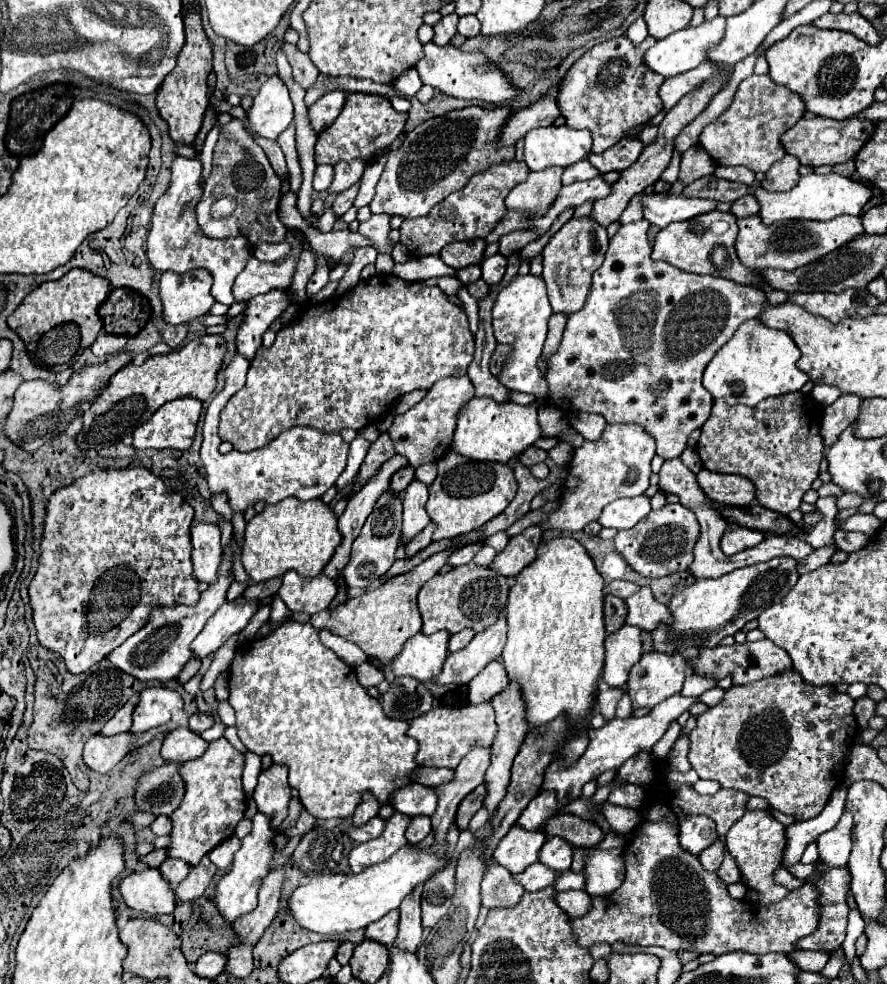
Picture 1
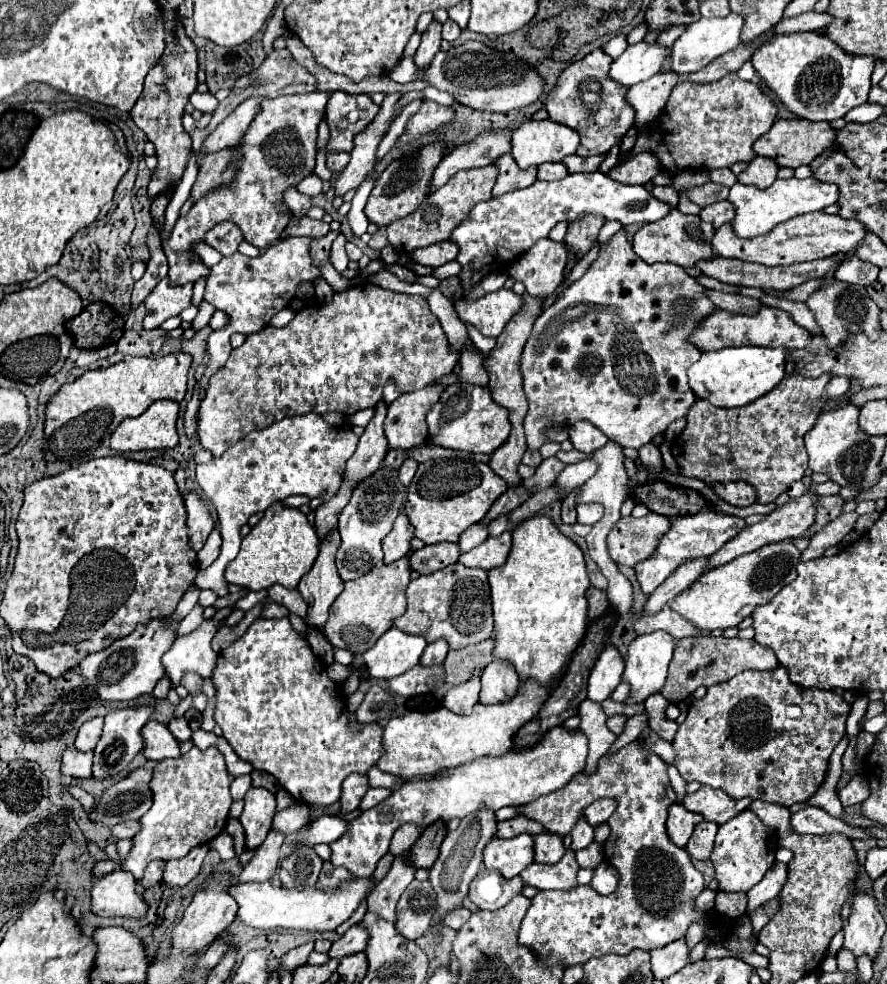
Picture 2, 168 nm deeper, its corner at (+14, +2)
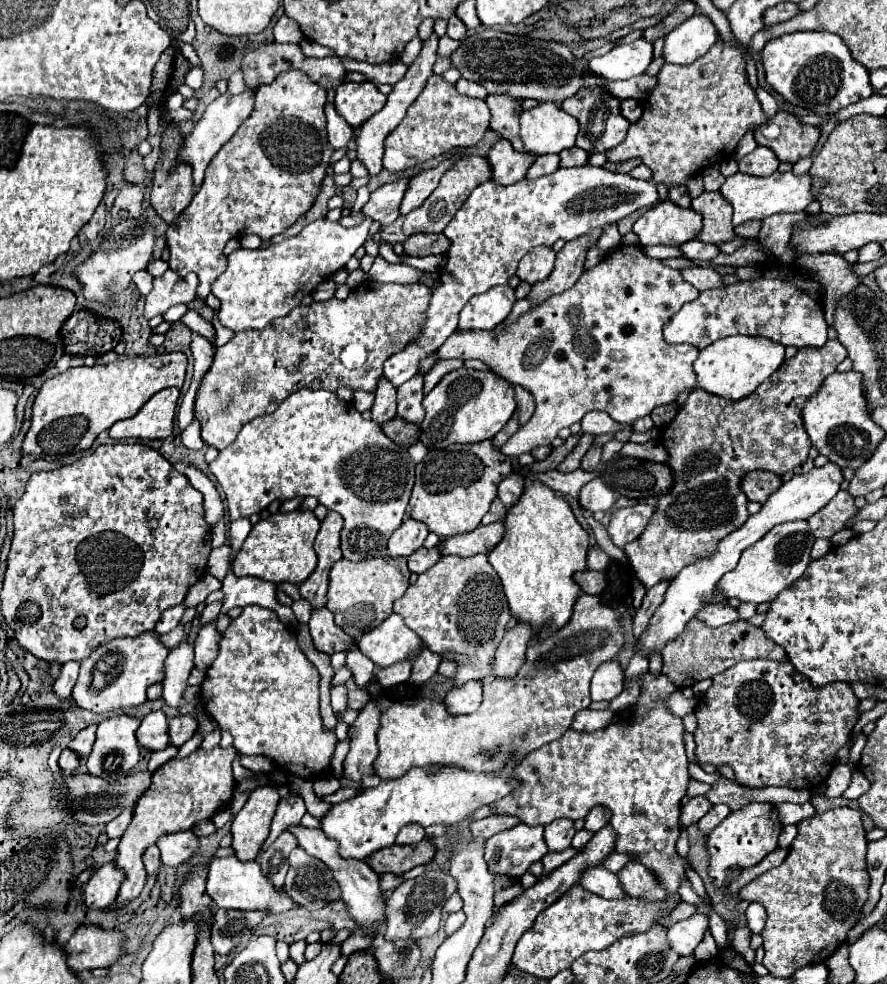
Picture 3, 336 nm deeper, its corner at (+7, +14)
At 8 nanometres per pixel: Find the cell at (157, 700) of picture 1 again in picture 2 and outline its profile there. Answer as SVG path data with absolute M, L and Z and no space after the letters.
M141 706L141 708L125 708L125 710L111 710L105 716L105 726L103 726L103 734L97 742L97 746L93 748L93 778L95 780L105 780L105 778L113 778L119 772L123 772L131 760L135 758L135 754L143 748L143 738L141 738L141 728L145 726L145 722L151 718L153 708L151 706Z

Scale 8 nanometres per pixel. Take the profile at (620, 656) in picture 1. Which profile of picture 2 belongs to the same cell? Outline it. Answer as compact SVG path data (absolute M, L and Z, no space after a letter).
M607 646L591 670L587 698L593 702L607 700L611 692L619 686L621 674L623 674L623 658L615 650L615 646Z

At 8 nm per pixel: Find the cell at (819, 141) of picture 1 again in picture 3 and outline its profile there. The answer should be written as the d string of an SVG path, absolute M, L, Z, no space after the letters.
M780 110L754 131L754 138L760 146L772 148L780 162L794 164L812 154L820 138L820 130L816 126L802 124L794 114Z

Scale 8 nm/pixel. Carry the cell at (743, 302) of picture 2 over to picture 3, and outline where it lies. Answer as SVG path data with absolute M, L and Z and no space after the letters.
M696 266L696 268L686 268L682 270L684 280L688 280L694 288L698 288L700 292L704 290L712 290L712 288L724 288L726 284L722 282L722 276L710 268L710 266Z

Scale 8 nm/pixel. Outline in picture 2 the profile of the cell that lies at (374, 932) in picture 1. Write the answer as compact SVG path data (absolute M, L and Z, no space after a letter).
M355 924L355 926L351 926L347 930L345 936L341 936L337 942L333 942L333 946L327 952L327 956L329 958L343 958L343 956L349 956L349 954L355 954L355 952L363 952L367 938L369 936L367 936L365 928Z

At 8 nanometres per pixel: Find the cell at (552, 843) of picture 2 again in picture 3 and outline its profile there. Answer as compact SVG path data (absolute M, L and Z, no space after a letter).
M554 820L552 824L544 828L544 838L546 838L546 846L550 852L560 852L568 848L574 834L576 830L574 830L572 820Z

